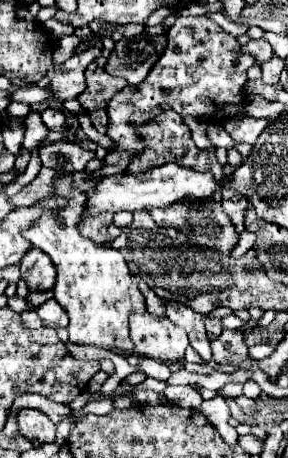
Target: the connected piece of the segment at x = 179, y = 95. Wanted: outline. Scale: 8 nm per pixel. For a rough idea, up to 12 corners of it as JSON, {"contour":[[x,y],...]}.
{"contour":[[207,16],[177,18],[139,86],[111,98],[107,154],[123,172],[133,120],[163,108],[237,116],[251,56]]}

